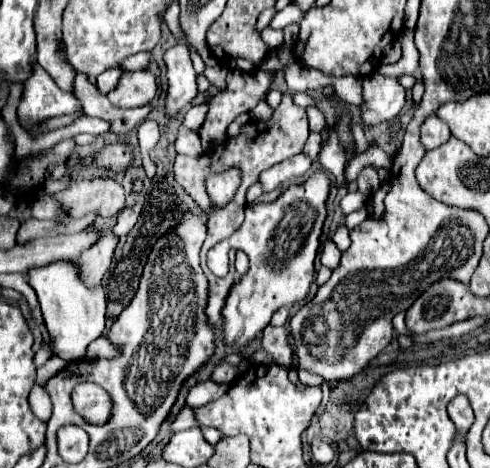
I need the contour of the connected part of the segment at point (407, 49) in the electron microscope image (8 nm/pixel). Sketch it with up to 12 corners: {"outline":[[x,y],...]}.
{"outline":[[402,29],[398,37],[402,56],[394,64],[381,63],[377,72],[399,77],[419,74],[419,53],[414,31]]}

